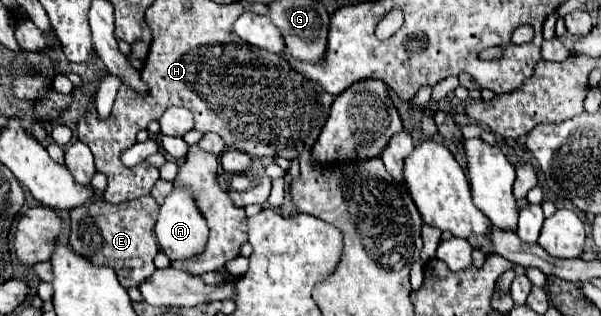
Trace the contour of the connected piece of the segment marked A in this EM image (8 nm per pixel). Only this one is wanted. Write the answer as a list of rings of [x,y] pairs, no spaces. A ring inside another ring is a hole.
[[[174,188],[166,198],[164,204],[160,206],[158,212],[158,220],[156,220],[156,238],[158,244],[162,248],[162,252],[170,258],[170,260],[182,260],[182,258],[190,258],[196,256],[198,252],[204,250],[206,240],[208,240],[208,226],[206,226],[206,218],[200,212],[196,198],[192,196],[192,188]]]

